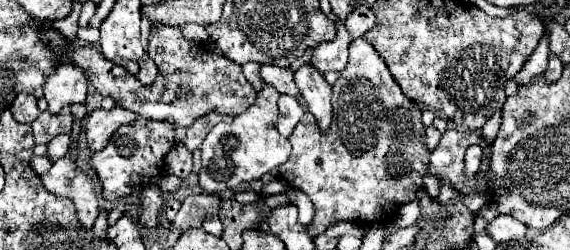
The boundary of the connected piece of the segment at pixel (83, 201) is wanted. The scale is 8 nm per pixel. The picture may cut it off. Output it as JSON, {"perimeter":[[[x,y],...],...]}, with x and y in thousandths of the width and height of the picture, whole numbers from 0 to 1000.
{"perimeter":[[[132,592],[132,632],[100,640],[89,664],[89,680],[72,696],[68,712],[75,720],[75,752],[86,760],[89,776],[125,792],[135,824],[139,904],[149,920],[160,920],[174,856],[174,824],[170,824],[174,776],[167,768],[163,720],[153,712],[153,696],[139,680],[135,656],[139,656],[139,632],[135,632],[135,592]]]}

